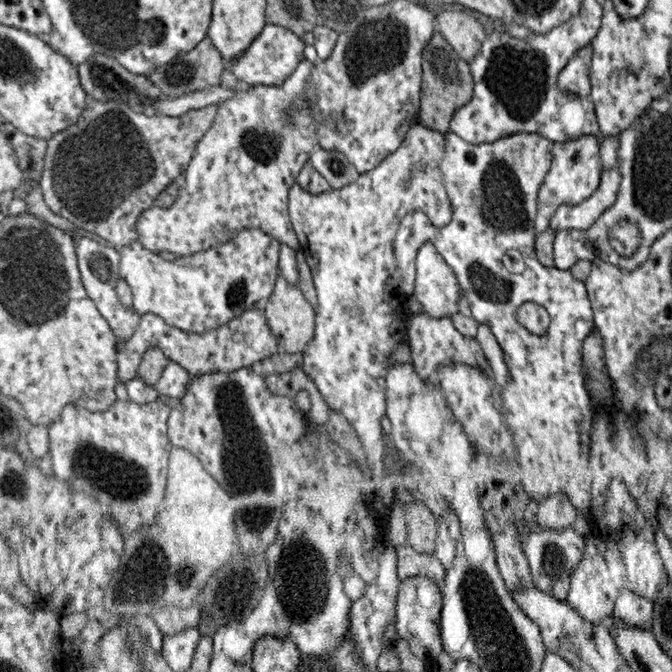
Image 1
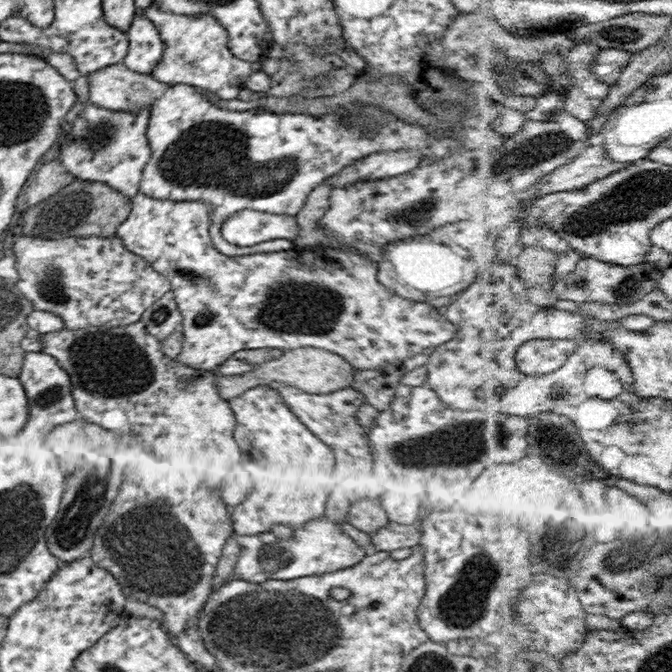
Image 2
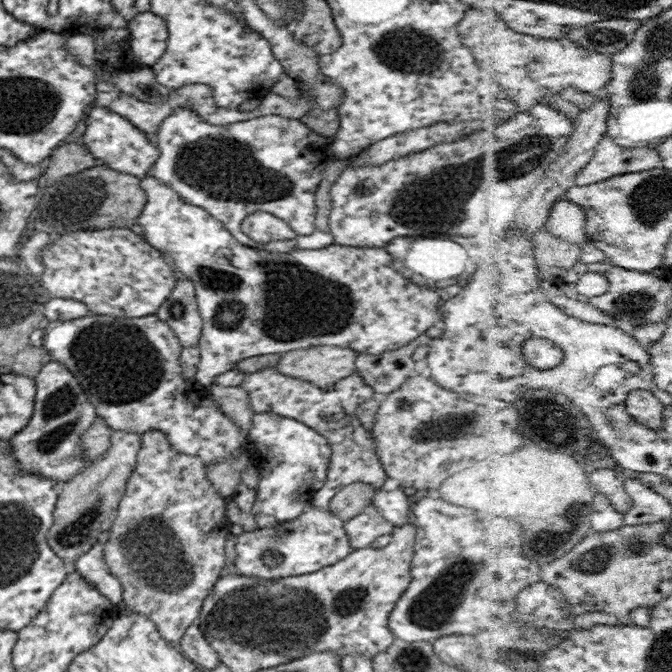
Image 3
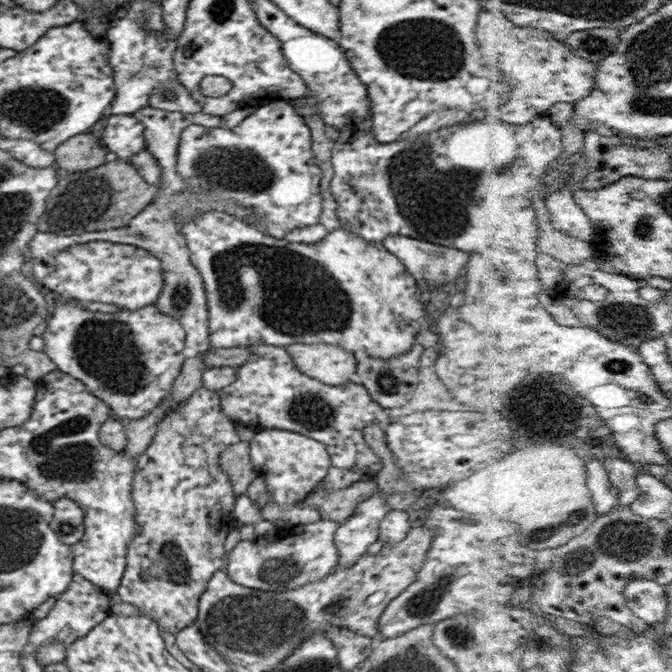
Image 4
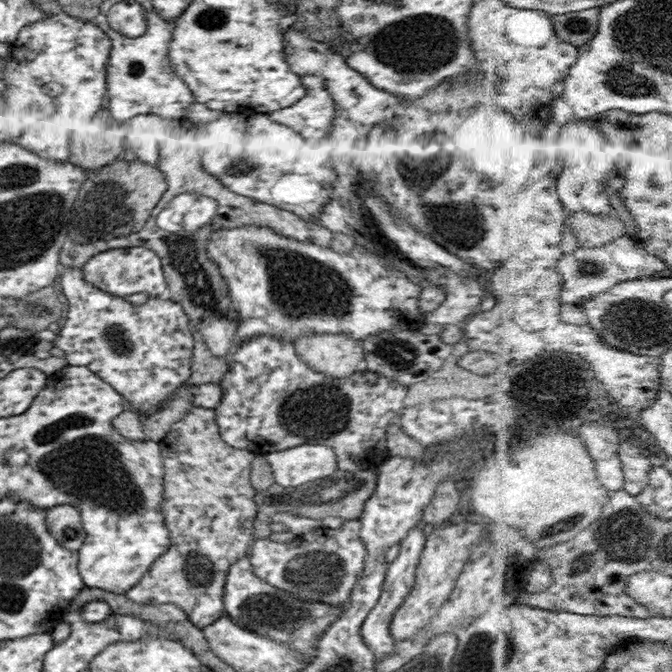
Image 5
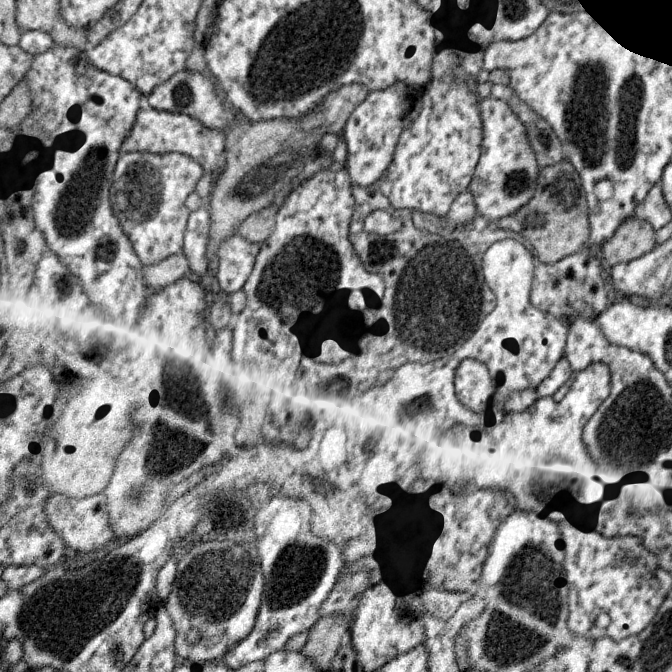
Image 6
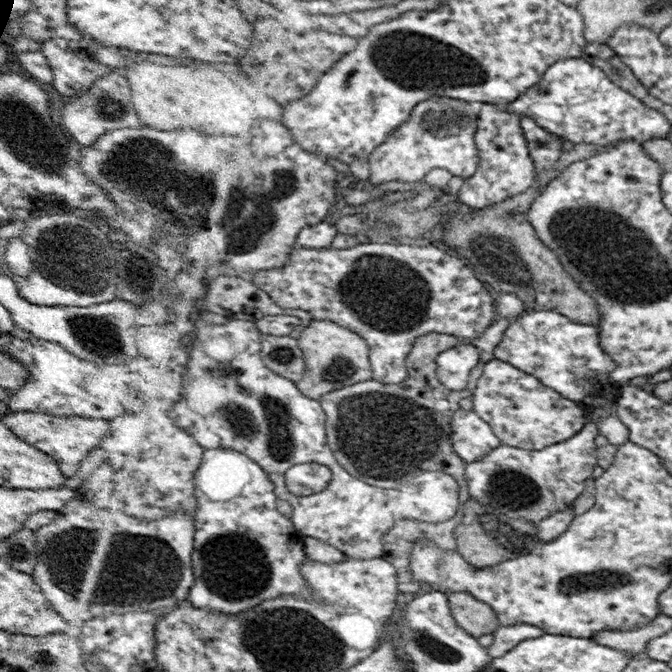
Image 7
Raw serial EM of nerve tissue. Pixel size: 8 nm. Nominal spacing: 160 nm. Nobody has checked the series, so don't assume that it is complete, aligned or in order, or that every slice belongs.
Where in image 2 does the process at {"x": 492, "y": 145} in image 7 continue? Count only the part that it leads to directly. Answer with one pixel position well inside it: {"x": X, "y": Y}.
{"x": 253, "y": 634}

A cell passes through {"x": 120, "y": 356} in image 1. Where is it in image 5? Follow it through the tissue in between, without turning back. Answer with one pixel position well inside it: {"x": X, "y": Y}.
{"x": 270, "y": 401}

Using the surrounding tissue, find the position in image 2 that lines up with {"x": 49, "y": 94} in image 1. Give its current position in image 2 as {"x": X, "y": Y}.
{"x": 69, "y": 595}

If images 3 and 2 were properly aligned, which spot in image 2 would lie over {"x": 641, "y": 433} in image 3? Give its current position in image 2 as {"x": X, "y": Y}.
{"x": 629, "y": 435}

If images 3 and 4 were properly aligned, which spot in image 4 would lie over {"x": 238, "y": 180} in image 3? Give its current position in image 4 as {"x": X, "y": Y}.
{"x": 241, "y": 174}

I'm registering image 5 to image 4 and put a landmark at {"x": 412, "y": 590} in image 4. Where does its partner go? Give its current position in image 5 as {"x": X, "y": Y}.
{"x": 433, "y": 607}

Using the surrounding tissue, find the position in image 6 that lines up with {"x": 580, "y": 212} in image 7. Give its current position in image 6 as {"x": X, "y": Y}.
{"x": 253, "y": 72}

